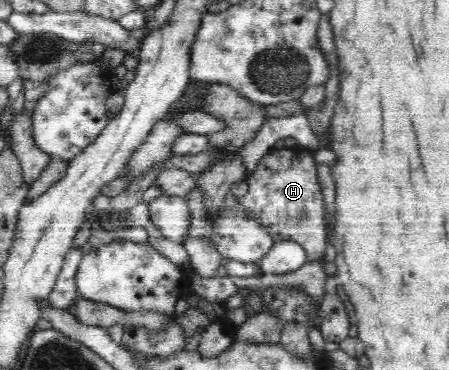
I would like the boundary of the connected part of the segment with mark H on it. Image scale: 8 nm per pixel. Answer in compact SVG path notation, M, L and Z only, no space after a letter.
M300 144L262 153L244 180L246 194L238 200L243 214L257 222L275 242L294 240L304 245L309 262L324 259L329 234L326 197L318 180L319 164L314 153Z

